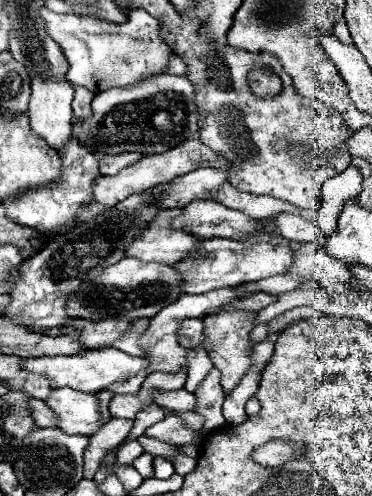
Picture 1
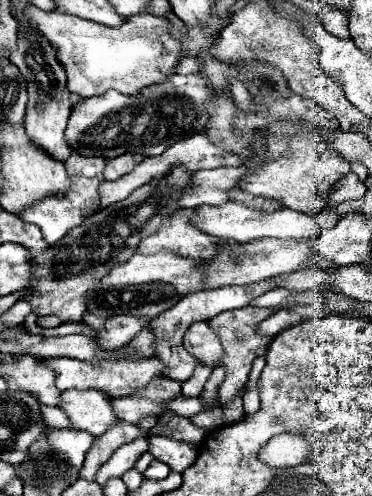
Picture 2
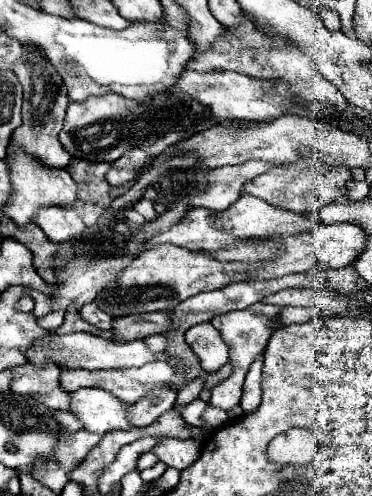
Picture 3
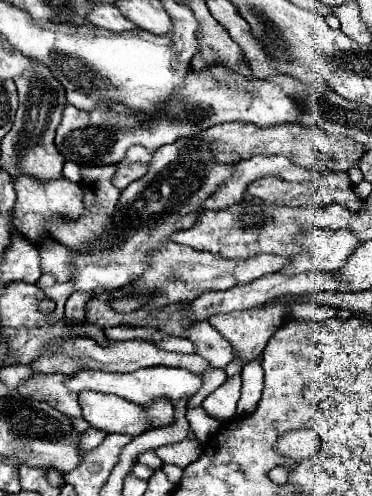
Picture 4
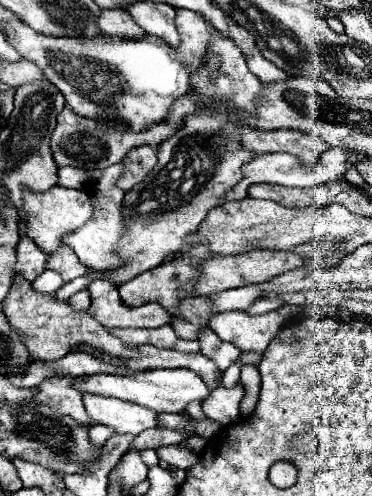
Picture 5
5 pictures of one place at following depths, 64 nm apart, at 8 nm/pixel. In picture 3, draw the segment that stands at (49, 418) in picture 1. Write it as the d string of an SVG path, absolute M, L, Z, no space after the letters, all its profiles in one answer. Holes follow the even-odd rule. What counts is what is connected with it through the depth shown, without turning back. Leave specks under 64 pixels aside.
M56 412L54 414L56 416L56 420L60 420L60 424L64 426L64 428L68 428L70 432L78 432L80 428L84 428L84 426L80 426L80 420L76 420L76 416L72 416L72 412Z

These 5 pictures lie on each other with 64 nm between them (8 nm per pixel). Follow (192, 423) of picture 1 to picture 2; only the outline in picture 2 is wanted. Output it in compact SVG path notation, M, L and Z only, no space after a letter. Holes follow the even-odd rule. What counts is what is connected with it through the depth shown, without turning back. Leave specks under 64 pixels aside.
M221 407L212 410L202 410L196 416L190 418L190 421L200 428L211 429L220 427L224 424L223 410Z

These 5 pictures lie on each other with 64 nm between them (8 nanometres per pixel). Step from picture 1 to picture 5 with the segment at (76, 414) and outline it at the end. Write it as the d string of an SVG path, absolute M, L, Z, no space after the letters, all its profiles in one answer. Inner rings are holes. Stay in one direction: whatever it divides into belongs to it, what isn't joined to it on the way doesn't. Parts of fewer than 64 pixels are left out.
M86 394L84 406L86 406L86 412L90 414L92 420L114 428L116 434L138 436L140 432L158 426L156 412L152 412L150 408L144 408L144 406L132 404L132 402L118 400L118 398Z

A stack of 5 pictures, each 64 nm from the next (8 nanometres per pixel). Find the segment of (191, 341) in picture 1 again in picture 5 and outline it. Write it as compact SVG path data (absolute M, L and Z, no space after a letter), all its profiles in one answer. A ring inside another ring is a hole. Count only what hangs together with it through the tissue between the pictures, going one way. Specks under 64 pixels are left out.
M210 328L204 330L204 334L198 338L198 342L200 342L200 352L202 352L204 356L208 356L210 360L214 360L216 366L218 366L222 372L224 372L228 366L236 364L236 362L240 360L240 356L242 356L242 352L240 352L236 346L232 346L232 344L228 344L228 342L222 342Z

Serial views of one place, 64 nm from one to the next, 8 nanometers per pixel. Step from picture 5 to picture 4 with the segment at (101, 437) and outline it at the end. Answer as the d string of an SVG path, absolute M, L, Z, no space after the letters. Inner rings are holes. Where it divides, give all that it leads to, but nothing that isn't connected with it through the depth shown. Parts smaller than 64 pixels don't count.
M88 428L88 430L82 434L82 438L80 438L82 450L94 450L96 446L102 444L102 440L106 438L106 434L108 434L108 432L100 432L100 430L96 430L96 428Z

